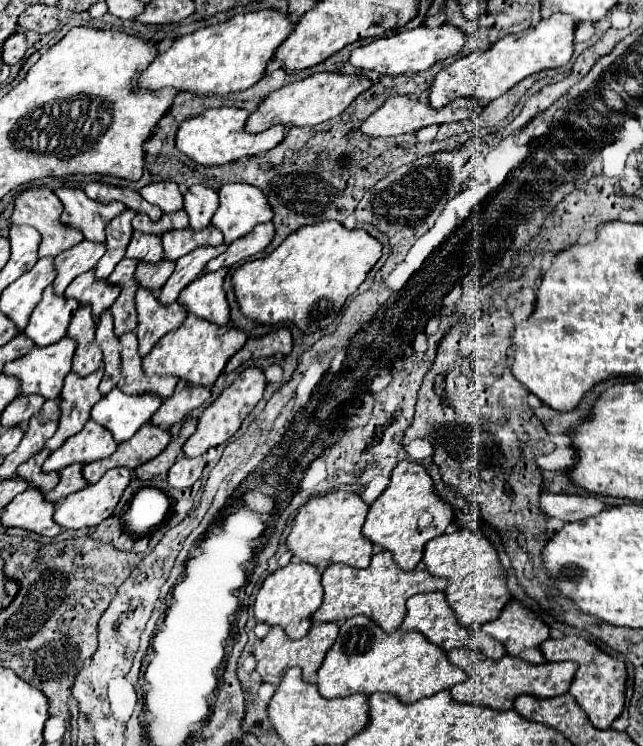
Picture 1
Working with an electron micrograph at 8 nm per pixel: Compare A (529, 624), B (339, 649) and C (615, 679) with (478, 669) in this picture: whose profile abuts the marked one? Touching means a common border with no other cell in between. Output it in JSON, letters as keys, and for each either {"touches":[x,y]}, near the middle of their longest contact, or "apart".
{"A":{"touches":[524,659]},"B":{"touches":[459,667]},"C":{"touches":[567,660]}}

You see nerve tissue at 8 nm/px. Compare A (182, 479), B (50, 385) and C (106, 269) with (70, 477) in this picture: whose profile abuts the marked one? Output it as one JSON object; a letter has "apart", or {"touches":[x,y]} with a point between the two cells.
{"A":"apart","B":"apart","C":"apart"}

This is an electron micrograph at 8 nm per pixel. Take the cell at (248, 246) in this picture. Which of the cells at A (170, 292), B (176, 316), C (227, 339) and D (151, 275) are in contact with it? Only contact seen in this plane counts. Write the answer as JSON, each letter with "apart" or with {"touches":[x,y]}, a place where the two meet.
{"A":{"touches":[215,257]},"B":"apart","C":"apart","D":"apart"}

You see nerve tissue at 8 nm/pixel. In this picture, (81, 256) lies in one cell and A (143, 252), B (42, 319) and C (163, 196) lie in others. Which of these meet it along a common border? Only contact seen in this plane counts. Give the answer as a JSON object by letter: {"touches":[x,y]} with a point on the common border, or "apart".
{"A":"apart","B":{"touches":[55,292]},"C":"apart"}

